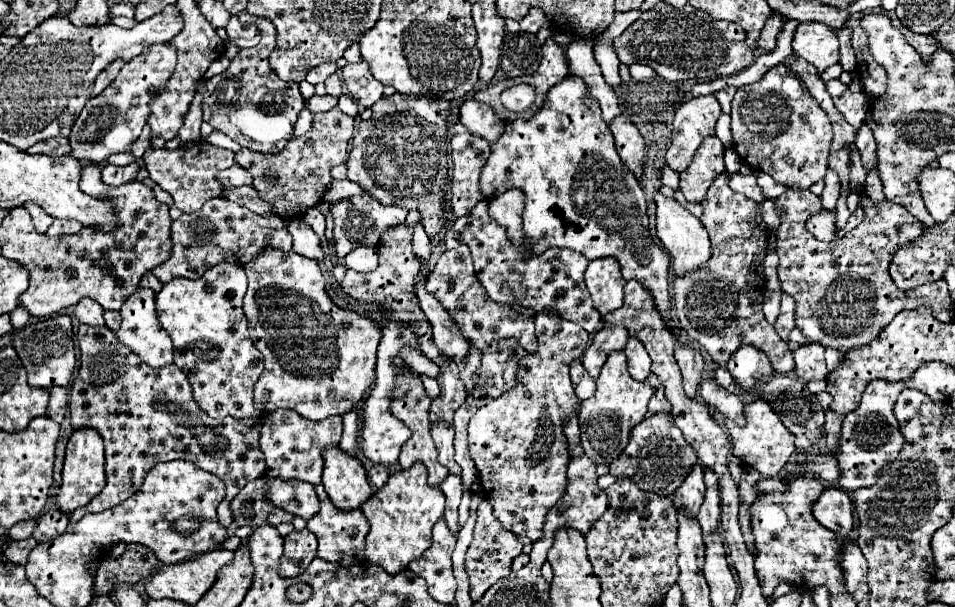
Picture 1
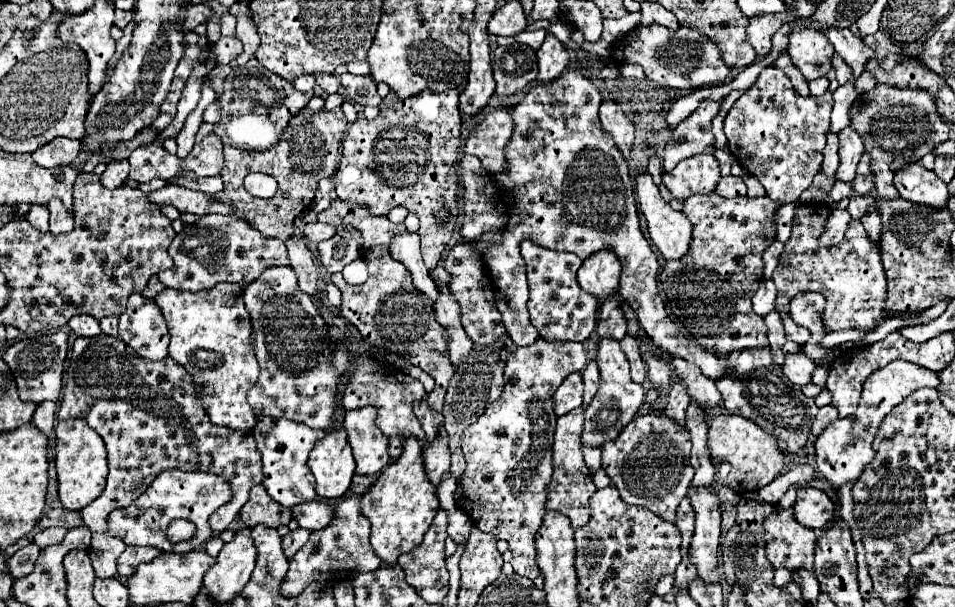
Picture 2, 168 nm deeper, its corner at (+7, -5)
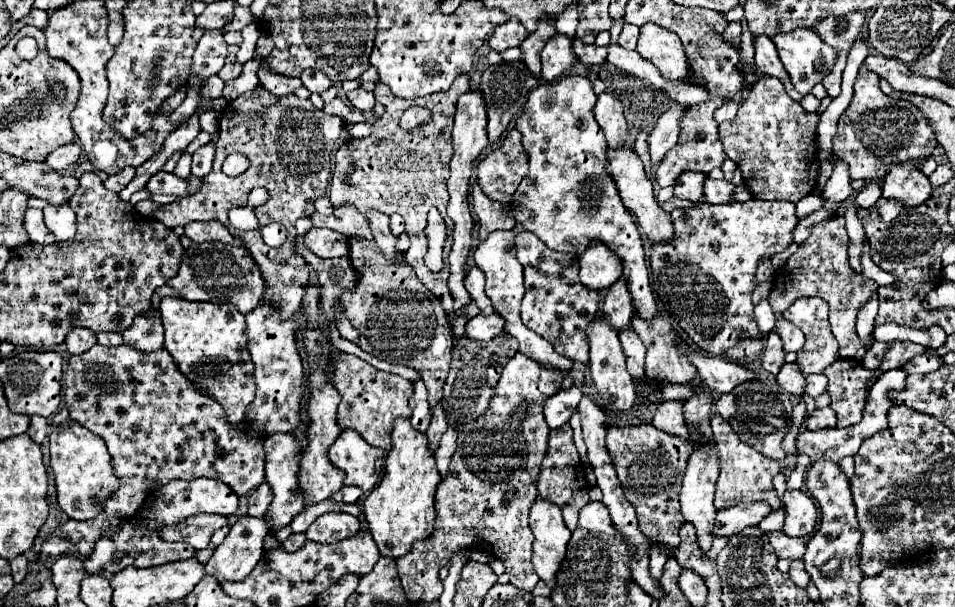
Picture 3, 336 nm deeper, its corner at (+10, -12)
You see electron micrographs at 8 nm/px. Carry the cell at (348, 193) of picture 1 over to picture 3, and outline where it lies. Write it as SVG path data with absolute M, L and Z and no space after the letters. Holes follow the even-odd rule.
M338 206L330 216L316 212L312 222L316 228L330 228L348 238L348 258L358 274L358 286L344 294L344 308L346 318L360 332L360 348L380 360L414 368L426 384L430 406L438 404L452 360L450 320L440 300L416 278L410 266L384 258L372 238L366 218L360 216L354 206Z

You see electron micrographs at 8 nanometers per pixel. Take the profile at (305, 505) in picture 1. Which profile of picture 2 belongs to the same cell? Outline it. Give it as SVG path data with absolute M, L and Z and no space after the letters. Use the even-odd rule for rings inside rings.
M303 501L291 507L293 519L297 519L299 527L303 529L321 529L325 525L329 525L331 521L331 505L325 501Z

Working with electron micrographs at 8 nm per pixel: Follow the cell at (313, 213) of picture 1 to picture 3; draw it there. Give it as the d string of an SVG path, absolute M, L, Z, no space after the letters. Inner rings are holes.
M310 228L302 242L320 258L340 258L348 254L348 240L340 232L326 228Z

